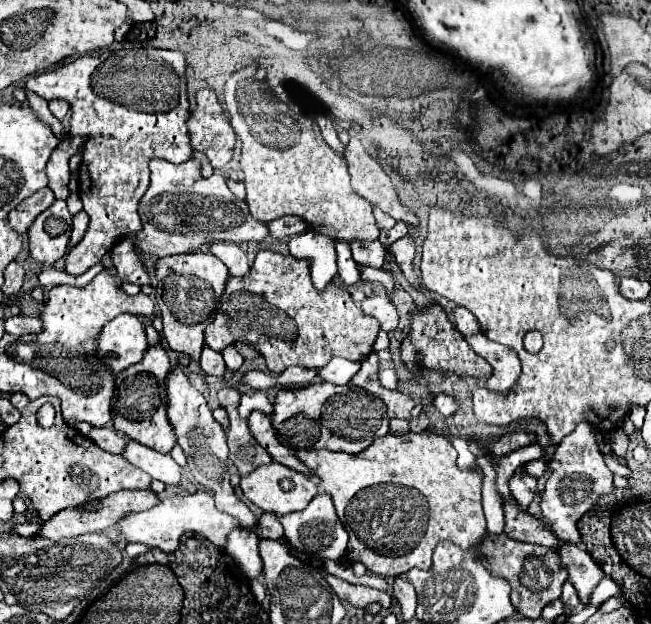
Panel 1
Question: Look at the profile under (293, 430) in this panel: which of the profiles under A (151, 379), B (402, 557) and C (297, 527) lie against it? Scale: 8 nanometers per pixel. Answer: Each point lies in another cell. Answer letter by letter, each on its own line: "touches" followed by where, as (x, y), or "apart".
A: apart
B: touches (340, 451)
C: apart

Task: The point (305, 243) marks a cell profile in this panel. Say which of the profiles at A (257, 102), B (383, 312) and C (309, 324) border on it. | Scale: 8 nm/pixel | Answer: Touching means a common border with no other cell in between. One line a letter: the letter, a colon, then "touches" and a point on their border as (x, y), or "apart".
A: touches (322, 234)
B: apart
C: touches (310, 274)

